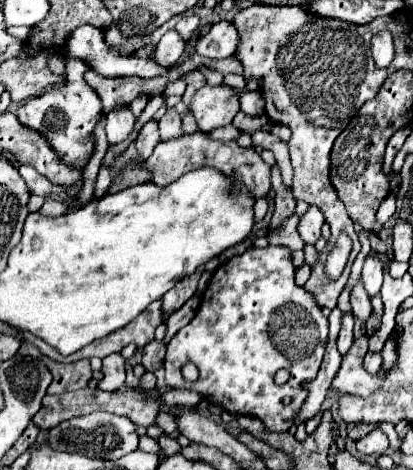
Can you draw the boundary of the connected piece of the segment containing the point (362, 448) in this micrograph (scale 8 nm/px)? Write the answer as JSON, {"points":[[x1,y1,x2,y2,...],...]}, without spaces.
{"points":[[375,428,373,432,369,432,361,440,357,440,357,450,361,454,383,454,387,448,389,448,387,436,379,428]]}

